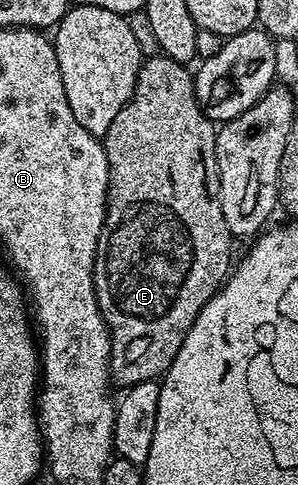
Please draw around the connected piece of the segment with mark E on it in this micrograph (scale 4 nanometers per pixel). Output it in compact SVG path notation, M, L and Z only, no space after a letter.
M165 55L147 57L142 62L134 94L130 102L116 115L112 127L108 127L104 138L108 155L108 195L106 196L106 218L102 234L98 237L98 250L94 256L94 294L98 300L98 310L110 333L110 376L115 386L129 387L141 381L153 381L161 378L172 367L172 359L176 359L176 351L180 351L180 343L184 343L184 335L196 323L196 315L212 299L214 294L226 284L232 272L230 261L230 244L232 238L228 231L228 223L224 223L224 211L220 207L220 179L216 163L216 132L215 122L206 117L197 101L195 74L183 62Z

